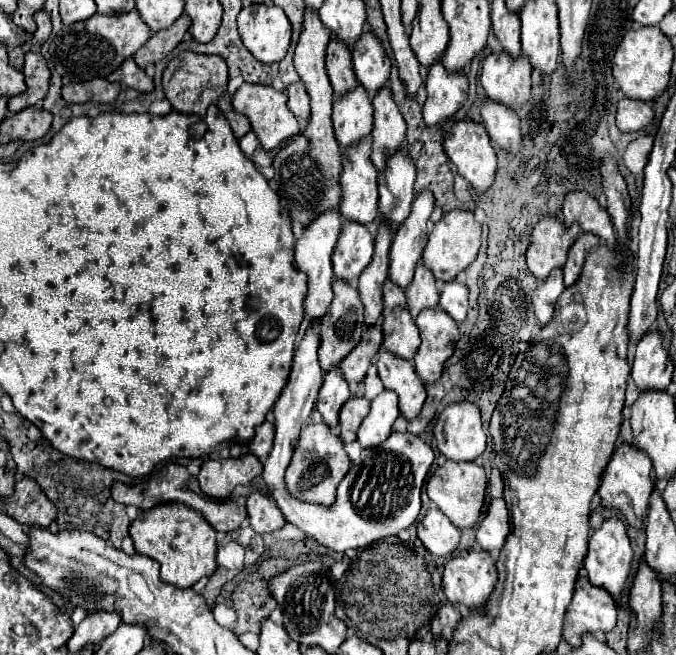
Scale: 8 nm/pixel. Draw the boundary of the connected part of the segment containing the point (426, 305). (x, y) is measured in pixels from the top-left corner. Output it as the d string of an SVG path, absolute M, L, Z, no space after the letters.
M419 265L415 269L415 277L409 285L409 289L405 291L407 295L407 305L411 311L411 317L417 319L417 315L423 309L431 309L439 305L439 287L437 281L433 277L433 273L429 273L429 269L425 269L423 265Z

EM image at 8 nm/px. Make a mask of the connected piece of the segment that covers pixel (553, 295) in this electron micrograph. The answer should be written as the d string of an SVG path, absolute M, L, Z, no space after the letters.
M555 269L533 293L533 309L535 315L541 323L541 327L549 325L549 321L553 319L553 311L555 311L555 303L559 299L559 295L565 291L563 285L563 273L561 269Z

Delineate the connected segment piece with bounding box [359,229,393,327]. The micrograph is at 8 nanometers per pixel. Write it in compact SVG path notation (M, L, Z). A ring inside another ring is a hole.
M379 229L375 237L375 255L369 269L359 277L359 295L365 305L365 325L371 327L383 313L383 285L389 271L389 247L393 241L393 229Z

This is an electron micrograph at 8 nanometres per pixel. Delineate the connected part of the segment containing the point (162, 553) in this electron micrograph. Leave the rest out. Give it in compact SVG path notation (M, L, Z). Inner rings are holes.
M159 503L149 511L139 511L129 527L129 535L137 553L147 555L161 565L161 581L175 587L191 587L201 577L209 577L215 565L215 529L201 517L201 513L177 503Z

